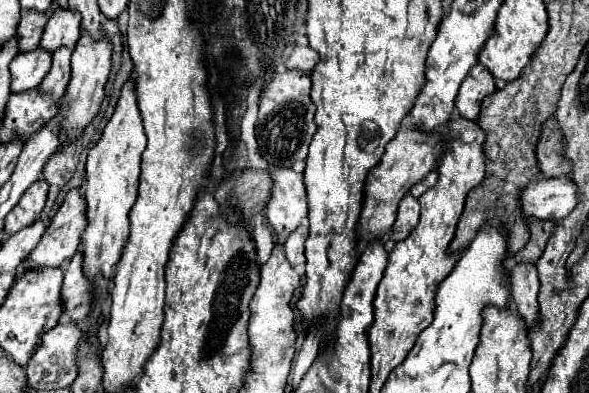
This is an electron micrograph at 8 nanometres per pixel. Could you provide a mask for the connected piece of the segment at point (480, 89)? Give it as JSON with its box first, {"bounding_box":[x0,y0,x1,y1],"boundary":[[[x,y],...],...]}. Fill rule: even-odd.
{"bounding_box":[457,65,495,119],"boundary":[[[475,65],[471,69],[471,75],[461,83],[459,95],[457,95],[457,111],[465,119],[477,119],[481,101],[495,91],[495,77],[483,67]]]}

